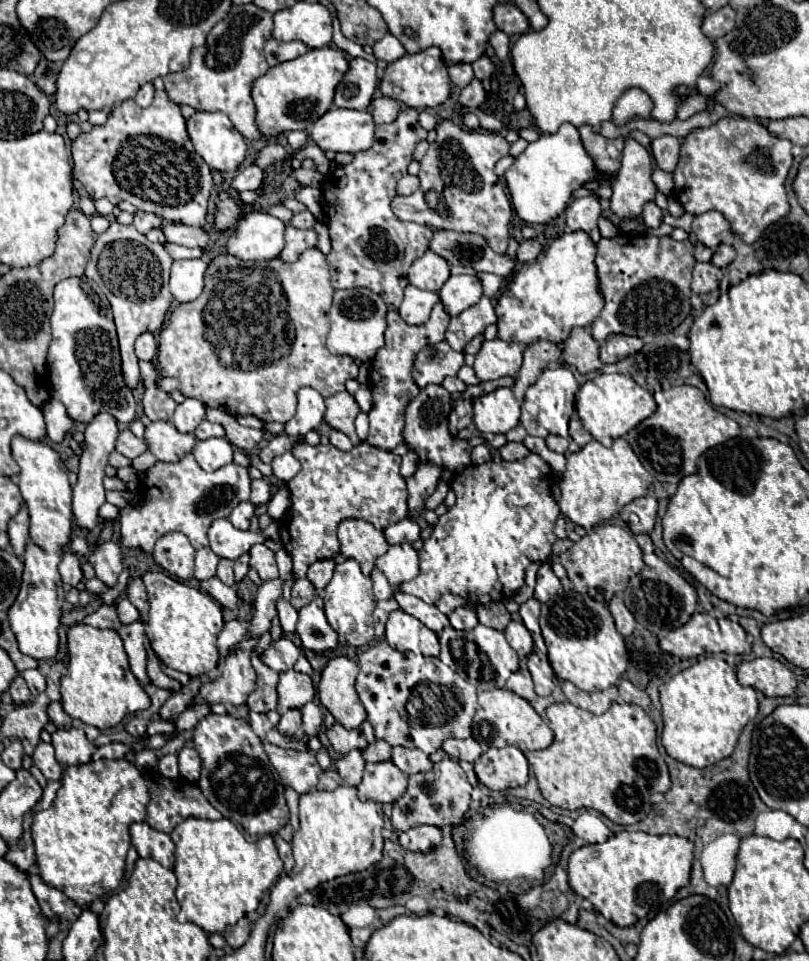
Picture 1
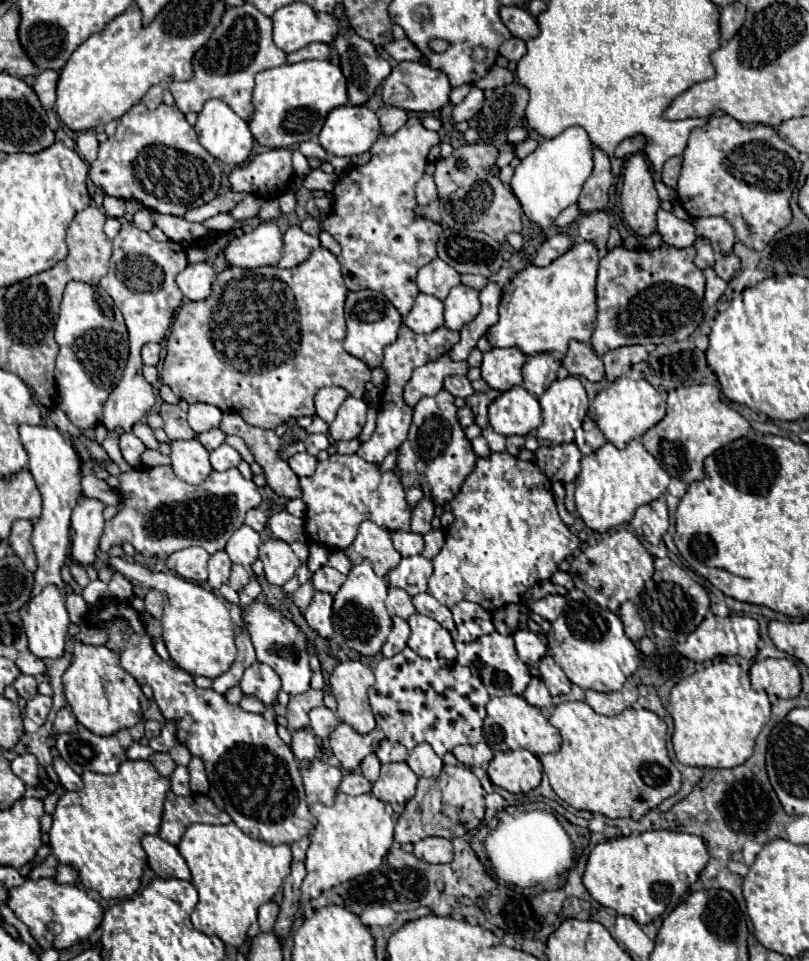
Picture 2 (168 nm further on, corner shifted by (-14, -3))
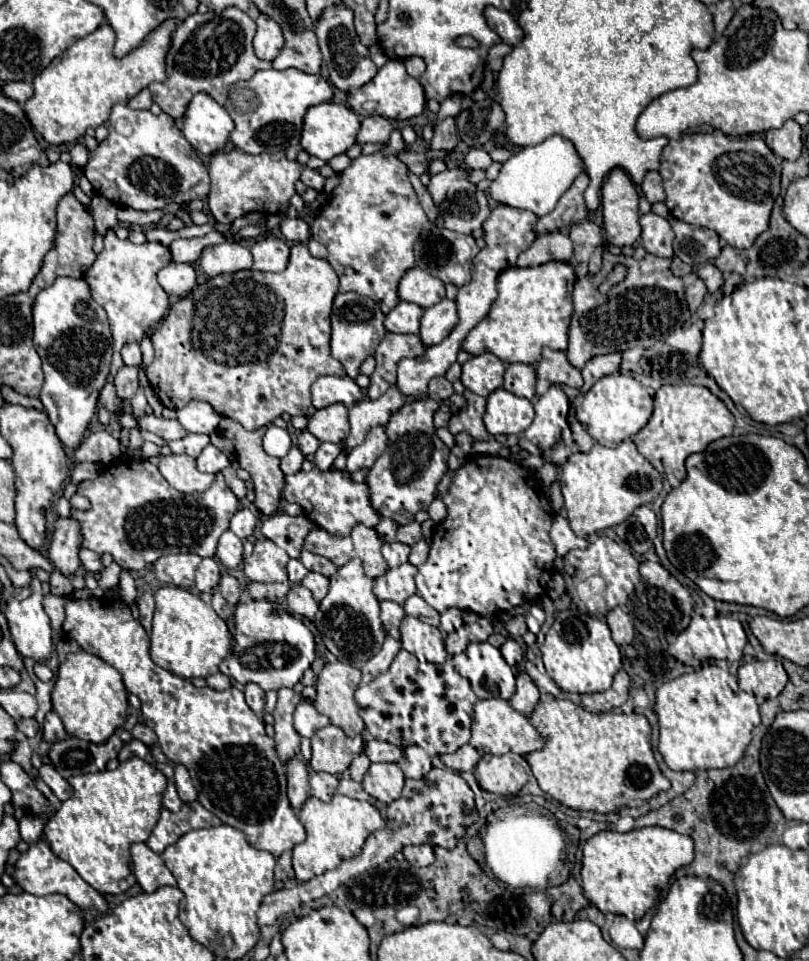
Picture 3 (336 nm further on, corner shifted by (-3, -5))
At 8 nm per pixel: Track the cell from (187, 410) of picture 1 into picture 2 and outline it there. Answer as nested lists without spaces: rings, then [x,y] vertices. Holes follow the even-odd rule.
[[[194,403],[188,409],[188,425],[200,435],[204,431],[210,431],[220,425],[222,411],[208,403]]]

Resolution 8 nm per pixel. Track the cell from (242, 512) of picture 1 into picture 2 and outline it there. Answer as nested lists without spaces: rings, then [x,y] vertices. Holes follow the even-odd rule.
[[[250,509],[248,513],[246,513],[246,525],[248,527],[252,527],[254,531],[258,531],[258,533],[262,533],[264,529],[266,529],[266,521],[268,521],[268,517],[266,517],[266,513],[262,511],[262,509]]]

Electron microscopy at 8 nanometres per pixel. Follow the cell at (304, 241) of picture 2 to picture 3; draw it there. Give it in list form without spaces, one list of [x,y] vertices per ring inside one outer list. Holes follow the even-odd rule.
[[[265,235],[251,245],[253,265],[257,271],[281,271],[289,261],[289,243],[273,235]]]

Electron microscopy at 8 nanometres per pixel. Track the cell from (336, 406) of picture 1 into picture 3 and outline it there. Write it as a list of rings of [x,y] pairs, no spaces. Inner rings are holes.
[[[333,403],[329,407],[317,409],[315,415],[309,419],[307,431],[317,437],[321,443],[341,443],[349,435],[349,419],[347,407],[341,403]]]

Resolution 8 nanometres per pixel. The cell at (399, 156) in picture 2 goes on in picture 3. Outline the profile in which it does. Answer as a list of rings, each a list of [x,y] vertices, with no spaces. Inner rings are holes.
[[[393,131],[387,147],[373,155],[361,155],[353,159],[353,163],[341,173],[341,185],[335,187],[329,201],[319,209],[311,223],[311,237],[327,247],[327,261],[339,275],[339,291],[355,291],[361,293],[381,307],[383,313],[389,313],[399,303],[397,285],[405,271],[415,265],[413,243],[421,235],[421,231],[431,229],[431,223],[425,211],[419,205],[419,197],[413,193],[413,187],[407,177],[407,165],[397,159],[397,151],[405,149],[405,141],[399,131]]]

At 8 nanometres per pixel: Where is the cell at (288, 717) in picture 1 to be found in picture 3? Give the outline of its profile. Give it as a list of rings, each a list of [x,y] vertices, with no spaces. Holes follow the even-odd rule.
[[[297,757],[287,761],[287,797],[295,811],[299,811],[309,797],[309,771]]]

